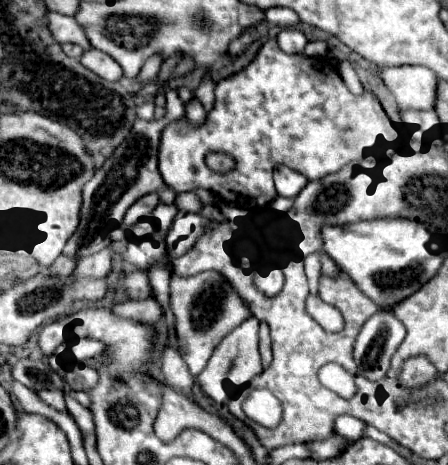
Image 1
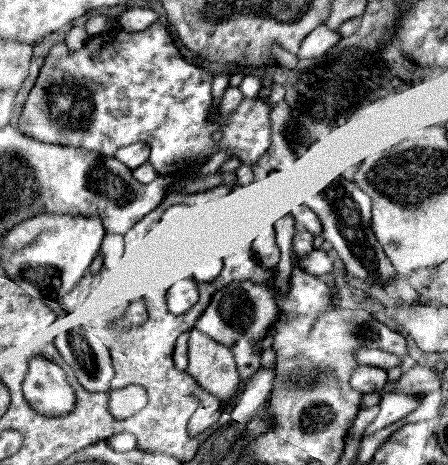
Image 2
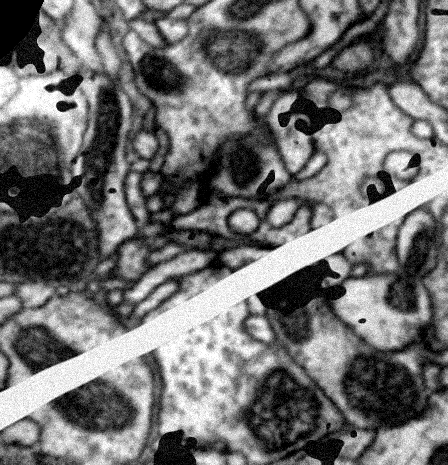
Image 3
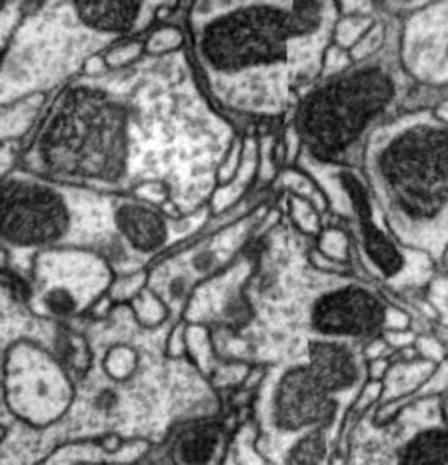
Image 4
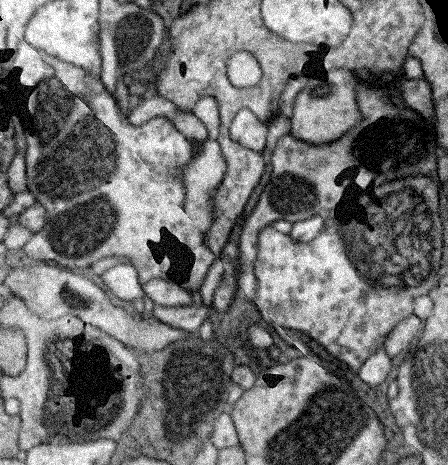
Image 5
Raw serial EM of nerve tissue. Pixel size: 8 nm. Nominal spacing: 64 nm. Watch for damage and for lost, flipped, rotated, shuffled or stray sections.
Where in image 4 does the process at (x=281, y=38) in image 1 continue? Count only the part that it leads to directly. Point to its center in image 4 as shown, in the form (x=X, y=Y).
(x=167, y=38)

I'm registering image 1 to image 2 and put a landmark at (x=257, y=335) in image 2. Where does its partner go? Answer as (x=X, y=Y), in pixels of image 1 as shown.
(x=187, y=328)

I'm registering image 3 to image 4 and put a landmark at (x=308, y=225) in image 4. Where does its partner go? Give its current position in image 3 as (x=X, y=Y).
(x=150, y=170)

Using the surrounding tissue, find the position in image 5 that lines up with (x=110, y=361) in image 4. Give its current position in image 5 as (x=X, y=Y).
(x=251, y=63)

